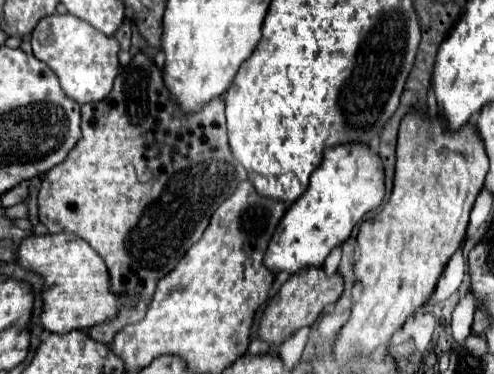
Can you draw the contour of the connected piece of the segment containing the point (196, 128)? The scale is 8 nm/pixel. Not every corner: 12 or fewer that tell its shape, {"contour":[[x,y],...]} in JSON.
{"contour":[[143,52],[85,104],[39,220],[139,308],[249,176],[223,96],[183,116]]}

